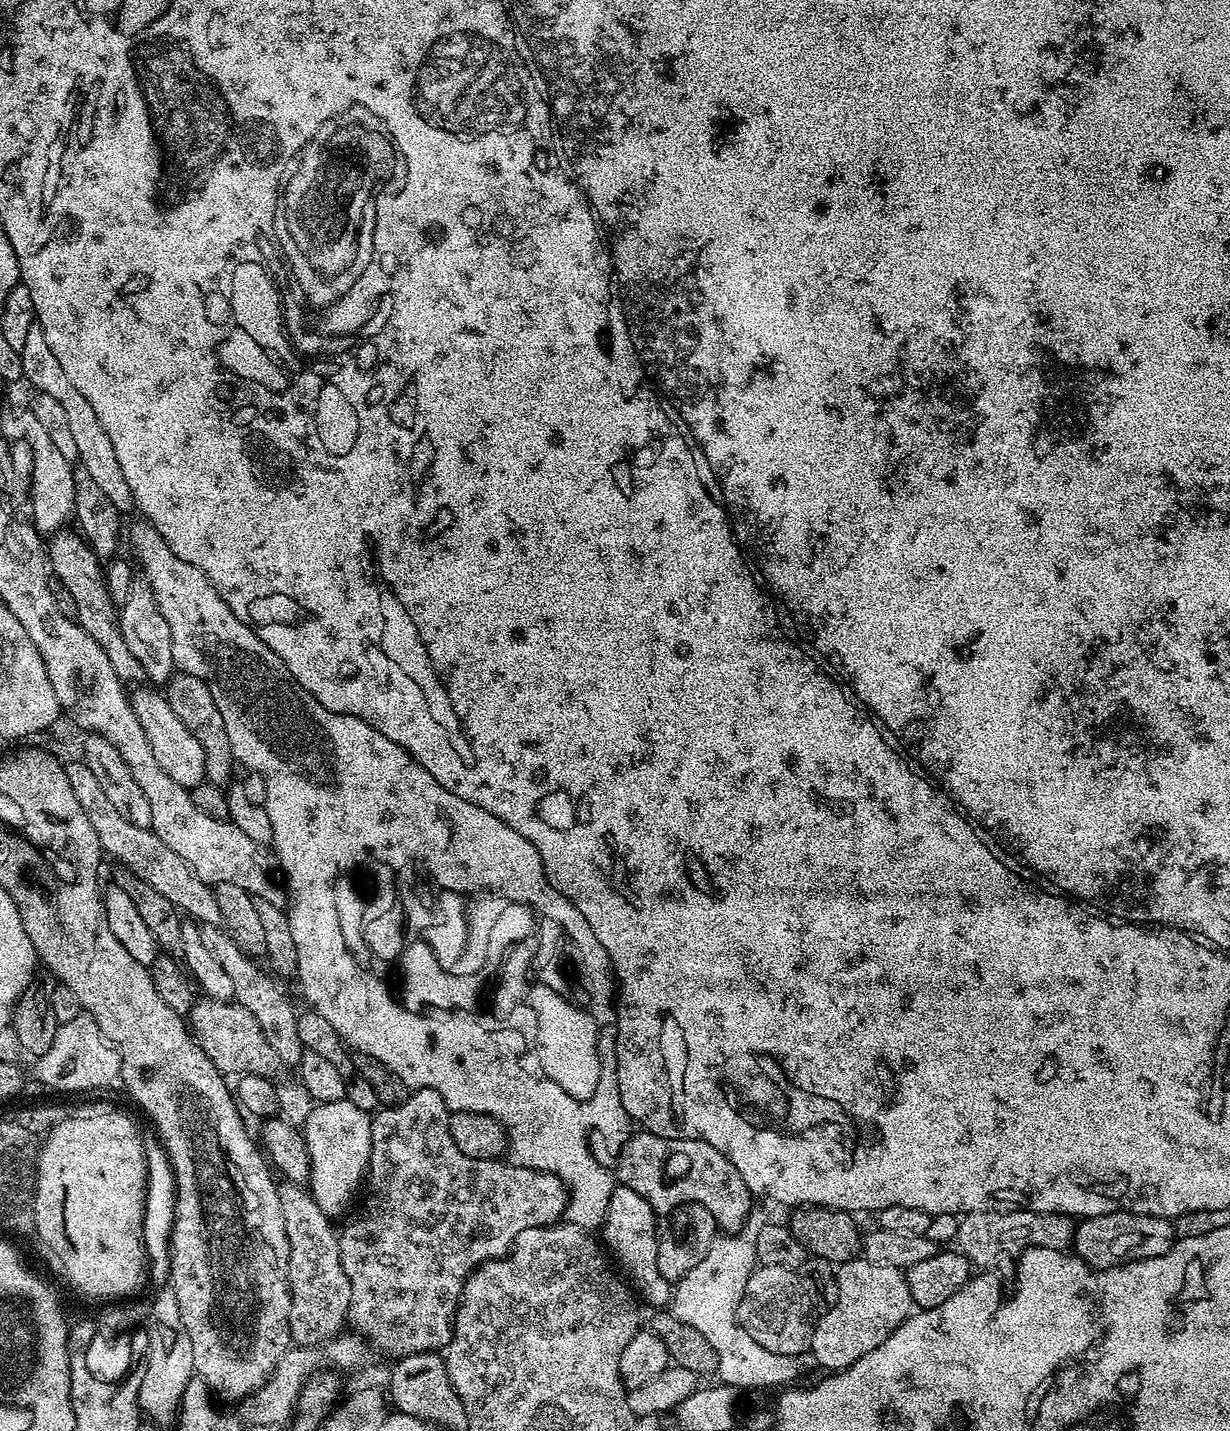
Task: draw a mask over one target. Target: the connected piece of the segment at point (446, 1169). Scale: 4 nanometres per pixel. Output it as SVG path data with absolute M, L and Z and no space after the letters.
M429 1088L415 1089L405 1096L401 1104L384 1106L372 1116L372 1153L366 1173L366 1188L368 1197L364 1200L364 1217L348 1224L339 1233L342 1270L350 1282L350 1304L347 1323L352 1324L351 1331L362 1337L373 1349L376 1348L384 1356L399 1358L418 1354L419 1352L440 1352L447 1349L450 1325L455 1317L456 1308L460 1305L460 1295L464 1293L464 1283L468 1277L490 1260L498 1260L512 1251L513 1244L522 1230L546 1228L557 1223L568 1211L569 1191L564 1183L553 1172L537 1172L534 1168L519 1168L514 1163L499 1160L479 1160L466 1158L458 1146L454 1146L454 1138L450 1138L449 1110L446 1102L436 1090Z

